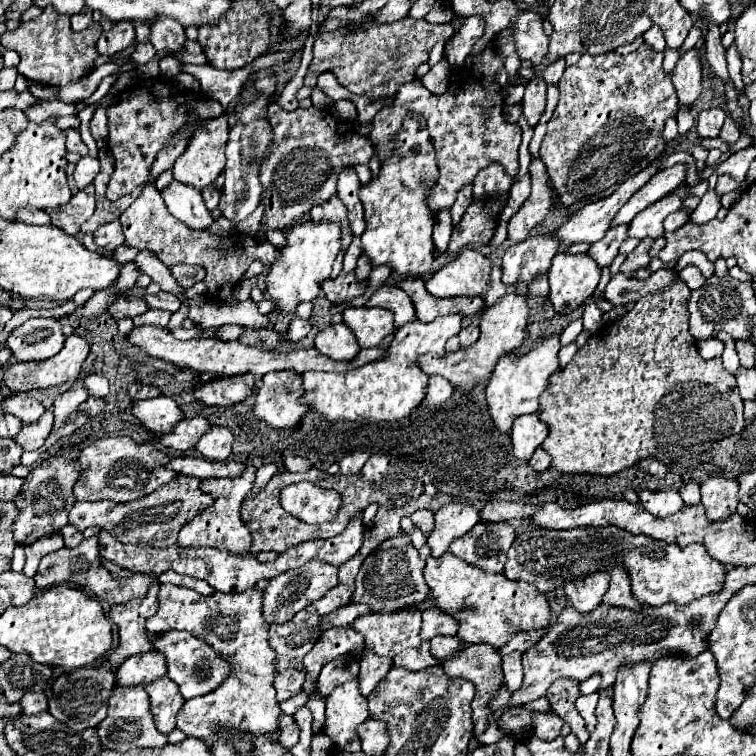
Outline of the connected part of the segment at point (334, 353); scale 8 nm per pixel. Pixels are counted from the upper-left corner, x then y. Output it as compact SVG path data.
M342 321L342 323L332 323L324 327L322 331L316 333L314 337L314 347L332 359L346 361L352 359L354 353L360 351L360 345L352 333L352 329Z

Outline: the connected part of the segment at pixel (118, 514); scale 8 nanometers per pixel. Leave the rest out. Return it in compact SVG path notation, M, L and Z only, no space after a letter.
M176 475L176 479L158 487L158 491L154 491L138 501L76 503L70 511L70 525L80 527L80 531L84 531L90 525L100 525L108 533L112 533L120 543L146 543L150 547L170 547L176 543L178 531L194 515L204 511L210 503L212 503L212 499L208 495L202 495L202 491L200 491L200 479L194 479L190 475Z

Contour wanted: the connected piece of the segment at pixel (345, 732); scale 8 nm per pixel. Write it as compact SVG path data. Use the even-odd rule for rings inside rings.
M358 679L338 685L326 697L326 723L324 735L334 741L334 747L340 751L356 753L360 751L360 739L356 727L368 719L368 701L360 693Z

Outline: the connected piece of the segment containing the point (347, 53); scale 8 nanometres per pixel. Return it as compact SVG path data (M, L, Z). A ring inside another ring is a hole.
M404 17L394 23L366 23L356 31L320 33L314 43L314 59L308 67L306 81L316 83L318 75L332 71L342 87L368 99L394 97L398 87L414 79L416 69L428 61L428 53L436 41L446 41L454 35L450 23L432 25L424 19Z

